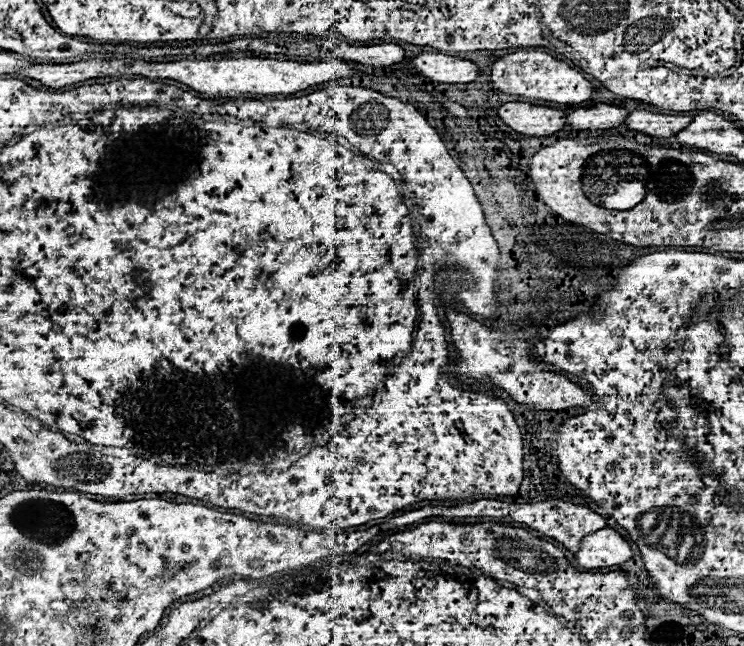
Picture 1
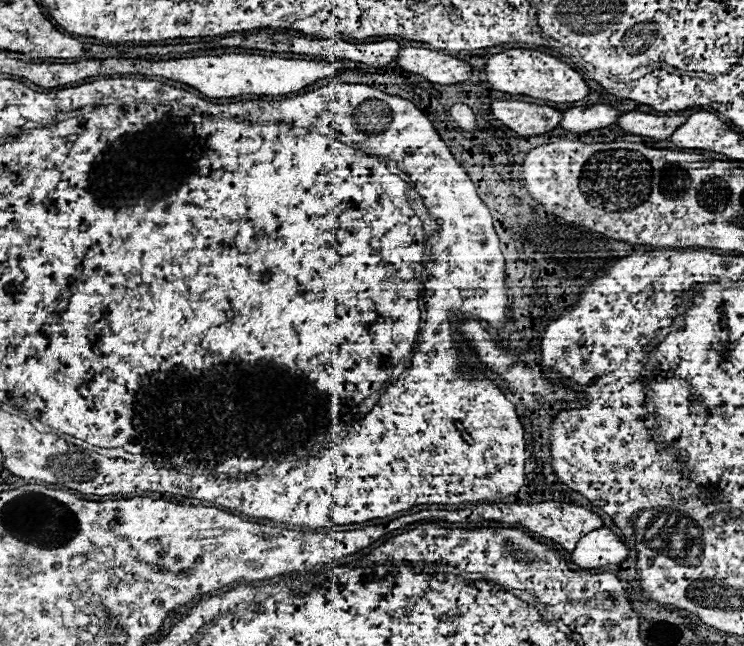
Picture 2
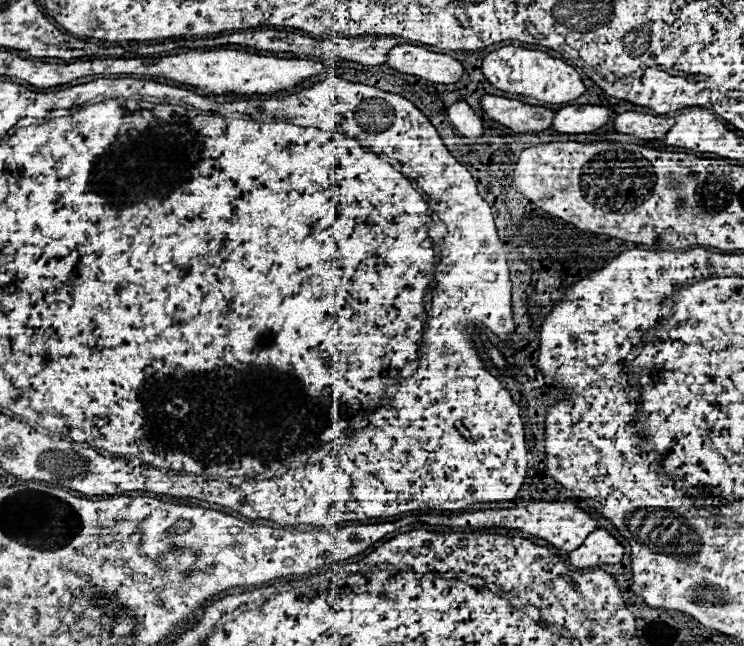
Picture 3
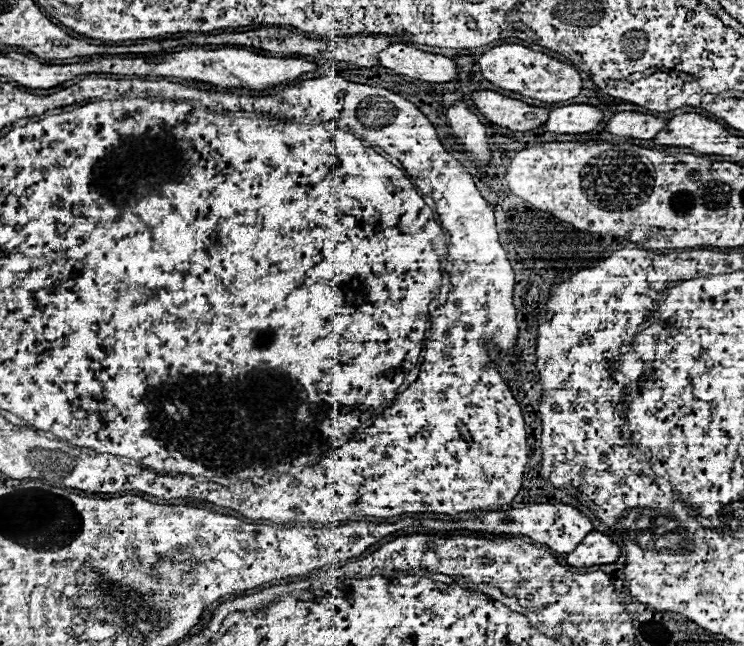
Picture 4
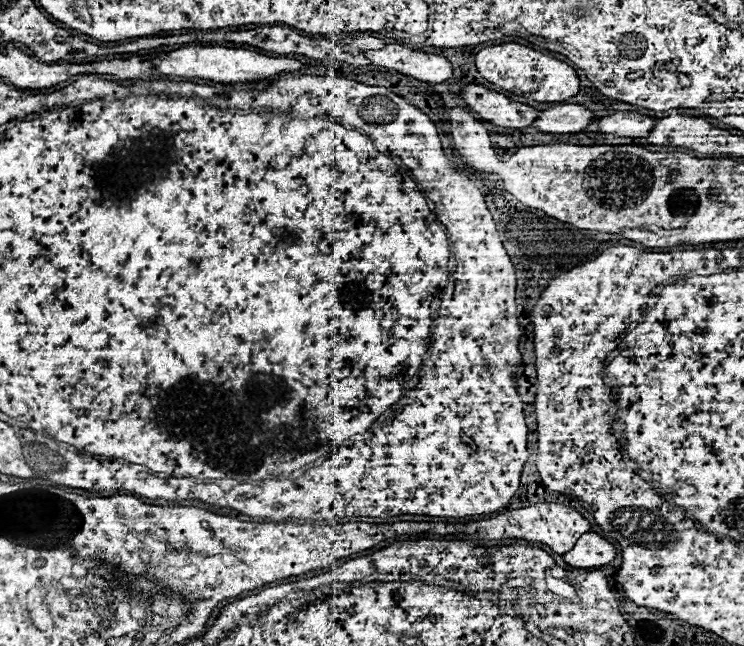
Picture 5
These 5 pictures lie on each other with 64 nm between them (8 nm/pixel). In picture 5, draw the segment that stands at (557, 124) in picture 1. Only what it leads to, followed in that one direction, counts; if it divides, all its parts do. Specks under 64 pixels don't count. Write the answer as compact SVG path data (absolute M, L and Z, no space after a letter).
M478 84L466 86L462 92L468 108L480 114L482 120L504 128L528 128L540 116L540 110L514 102L504 94L488 90Z

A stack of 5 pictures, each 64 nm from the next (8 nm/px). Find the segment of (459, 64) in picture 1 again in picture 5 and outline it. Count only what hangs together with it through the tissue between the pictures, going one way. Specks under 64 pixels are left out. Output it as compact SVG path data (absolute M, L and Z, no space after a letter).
M388 44L382 50L368 50L366 58L376 66L392 68L422 82L442 84L452 76L452 64L444 56L426 54L402 44Z

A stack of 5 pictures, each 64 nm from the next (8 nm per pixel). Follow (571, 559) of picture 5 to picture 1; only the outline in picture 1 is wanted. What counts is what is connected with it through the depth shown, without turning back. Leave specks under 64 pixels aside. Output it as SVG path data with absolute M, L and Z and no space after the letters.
M604 528L584 538L584 544L580 544L576 560L582 568L606 568L624 564L632 556L634 550L626 542L626 538L612 528Z

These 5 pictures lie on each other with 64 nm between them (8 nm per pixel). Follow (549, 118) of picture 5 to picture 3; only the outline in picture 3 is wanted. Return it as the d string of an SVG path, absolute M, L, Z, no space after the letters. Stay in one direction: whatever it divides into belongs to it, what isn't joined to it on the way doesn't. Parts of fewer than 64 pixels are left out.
M566 106L556 112L552 128L562 134L590 134L612 120L604 106Z

